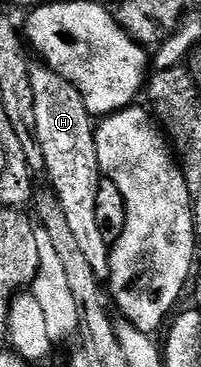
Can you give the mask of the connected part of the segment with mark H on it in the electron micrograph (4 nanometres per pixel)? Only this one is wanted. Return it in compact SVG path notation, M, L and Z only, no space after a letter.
M36 66L32 69L34 86L34 106L38 121L38 142L44 155L42 167L48 171L51 191L56 193L62 210L66 210L66 219L78 247L101 278L107 277L110 245L98 231L98 221L94 205L98 198L98 186L102 179L98 150L96 149L96 130L94 117L86 110L82 94L62 74L47 66Z

